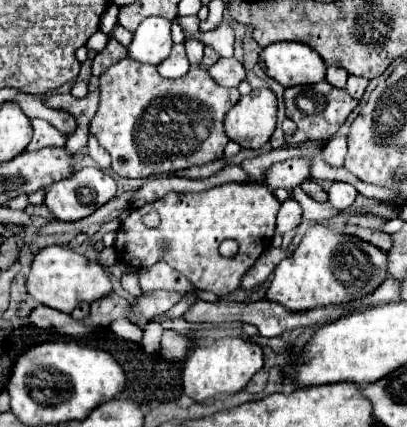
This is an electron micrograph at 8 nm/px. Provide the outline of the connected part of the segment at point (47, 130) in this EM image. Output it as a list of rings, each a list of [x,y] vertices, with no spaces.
[[[35,119],[33,121],[33,139],[27,145],[27,151],[39,151],[43,147],[63,147],[65,145],[65,137],[63,133],[57,131],[51,123],[43,121],[43,119]]]

